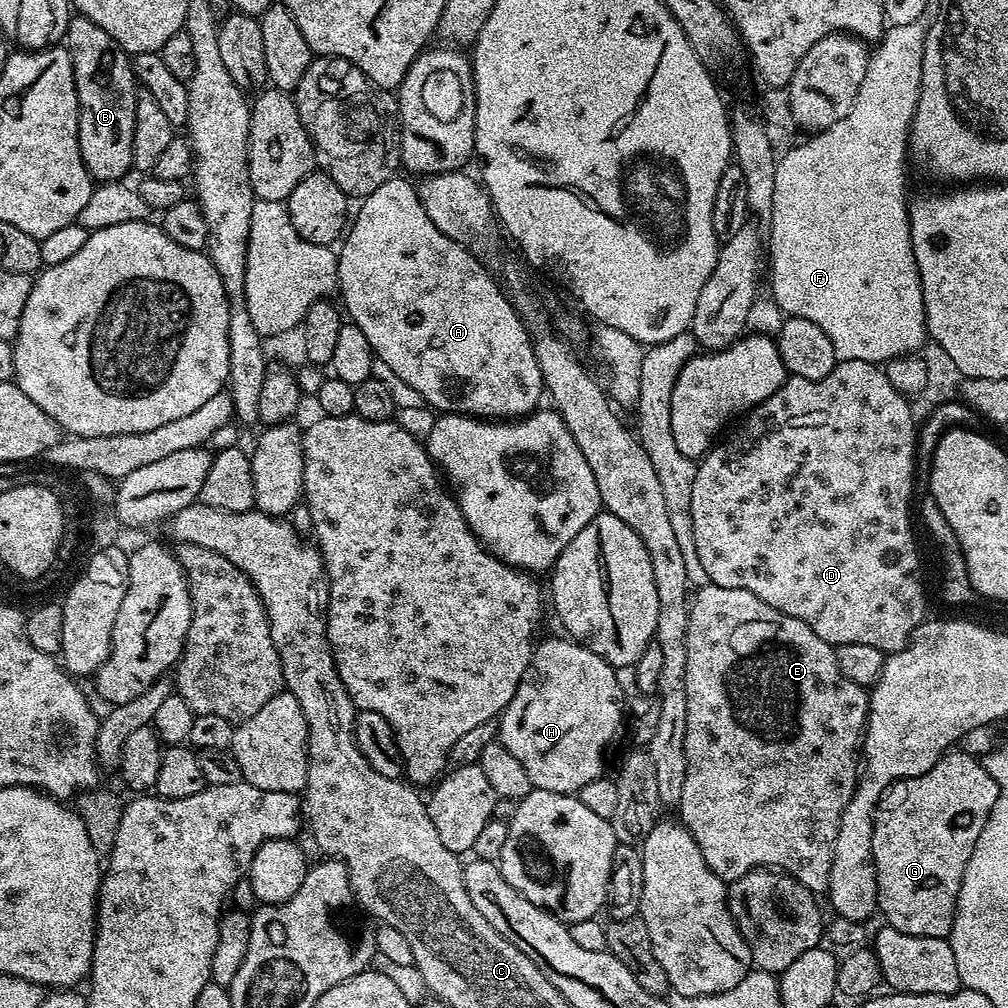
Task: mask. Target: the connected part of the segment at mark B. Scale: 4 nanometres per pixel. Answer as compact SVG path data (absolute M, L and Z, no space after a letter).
M79 14L68 21L66 47L74 66L78 94L78 142L82 162L93 181L123 181L134 168L134 106L138 91L129 53L118 46L102 26L94 26L90 18Z

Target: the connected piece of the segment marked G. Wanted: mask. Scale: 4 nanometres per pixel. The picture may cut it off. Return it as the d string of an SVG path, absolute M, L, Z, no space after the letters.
M949 750L941 756L930 770L926 770L926 774L921 776L911 776L905 780L898 780L891 788L885 791L881 796L879 804L876 806L876 815L872 817L874 822L874 838L872 839L872 857L874 858L874 866L876 867L876 881L878 882L878 894L876 902L878 905L879 915L884 915L887 927L894 930L902 930L902 934L914 934L915 936L942 936L947 937L952 931L952 915L956 912L956 899L960 893L962 886L962 878L966 870L966 862L970 860L970 854L974 850L974 846L978 840L978 834L982 832L982 826L988 821L990 810L994 808L996 801L995 791L989 790L984 792L984 784L986 780L982 772L982 764L975 756L968 756L959 750Z

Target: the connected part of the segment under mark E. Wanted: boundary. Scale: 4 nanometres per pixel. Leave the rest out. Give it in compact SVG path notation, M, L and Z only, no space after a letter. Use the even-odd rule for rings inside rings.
M707 583L697 587L694 599L688 610L688 633L686 634L686 766L688 767L688 787L682 794L678 805L679 823L687 828L688 833L698 842L698 850L702 850L702 858L725 882L738 879L751 868L775 866L792 875L798 882L807 886L813 894L824 894L828 890L830 878L830 862L832 861L832 847L838 832L838 822L842 810L850 802L856 789L858 779L858 749L862 744L862 733L868 723L869 693L861 685L842 674L839 669L836 648L826 643L822 638L806 626L798 618L776 610L762 598L750 594L750 590L727 588L714 583ZM724 764L740 764L744 768L744 784L736 784L736 780L724 780ZM752 764L772 764L776 772L776 796L768 800L768 780L760 780L760 772L756 772L756 780L752 780ZM740 804L752 804L748 812L752 816L744 816L744 808Z

